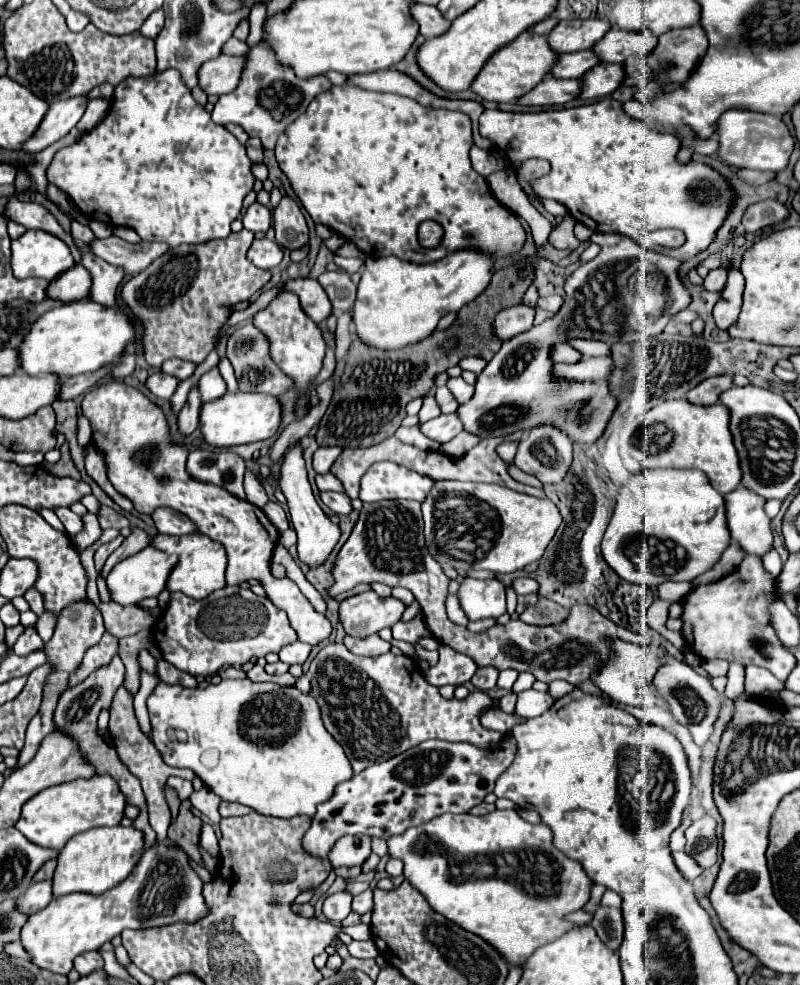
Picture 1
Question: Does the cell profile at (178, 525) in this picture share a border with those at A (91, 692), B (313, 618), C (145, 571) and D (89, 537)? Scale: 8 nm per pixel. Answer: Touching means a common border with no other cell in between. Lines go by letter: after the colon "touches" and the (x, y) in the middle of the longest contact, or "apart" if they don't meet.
A: apart
B: touches (180, 513)
C: apart
D: apart

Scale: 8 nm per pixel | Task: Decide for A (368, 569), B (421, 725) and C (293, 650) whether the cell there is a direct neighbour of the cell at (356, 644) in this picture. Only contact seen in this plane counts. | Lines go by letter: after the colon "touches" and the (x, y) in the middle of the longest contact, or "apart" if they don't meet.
A: apart
B: touches (363, 655)
C: apart

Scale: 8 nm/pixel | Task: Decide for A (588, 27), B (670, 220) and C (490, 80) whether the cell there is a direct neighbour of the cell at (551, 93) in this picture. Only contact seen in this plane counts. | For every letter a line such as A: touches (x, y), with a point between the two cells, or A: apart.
A: apart
B: touches (553, 107)
C: touches (532, 88)

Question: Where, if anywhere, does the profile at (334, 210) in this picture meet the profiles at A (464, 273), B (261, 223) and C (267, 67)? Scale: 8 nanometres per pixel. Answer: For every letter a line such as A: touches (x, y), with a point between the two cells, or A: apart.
A: touches (433, 261)
B: apart
C: touches (300, 115)

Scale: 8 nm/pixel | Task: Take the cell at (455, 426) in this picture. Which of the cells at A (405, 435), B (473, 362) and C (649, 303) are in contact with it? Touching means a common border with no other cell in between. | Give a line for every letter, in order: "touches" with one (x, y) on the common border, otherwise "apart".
A: touches (428, 437)
B: apart
C: touches (460, 420)

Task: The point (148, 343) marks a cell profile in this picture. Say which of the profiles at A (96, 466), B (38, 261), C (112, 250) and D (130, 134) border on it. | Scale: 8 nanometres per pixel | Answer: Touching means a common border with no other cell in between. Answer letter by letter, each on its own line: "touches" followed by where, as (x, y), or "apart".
A: apart
B: apart
C: touches (148, 264)
D: touches (200, 243)

